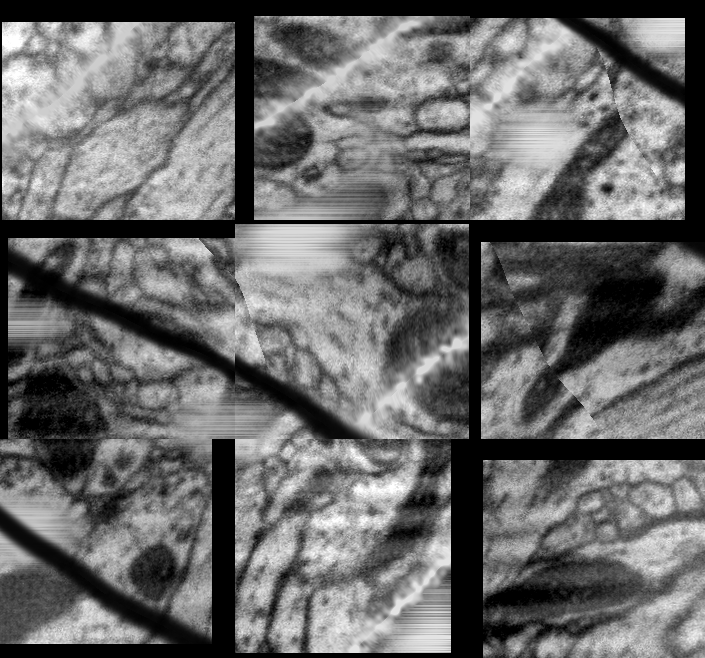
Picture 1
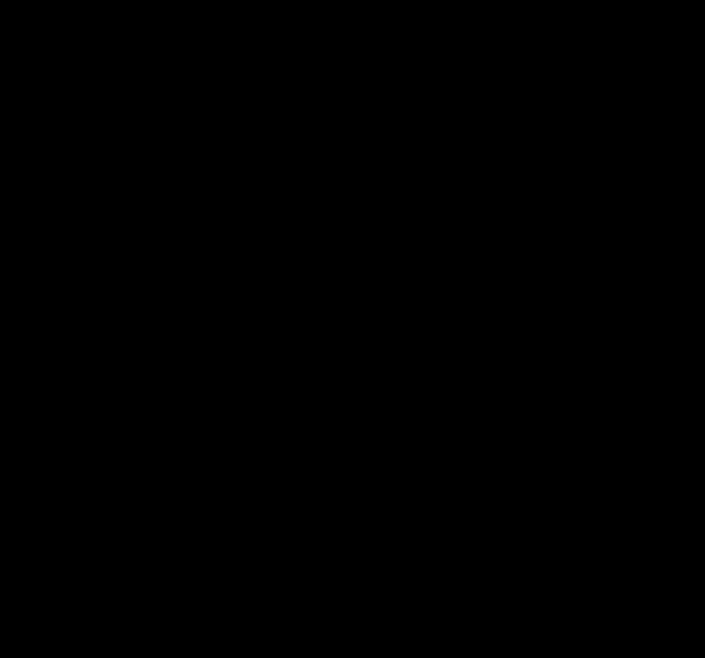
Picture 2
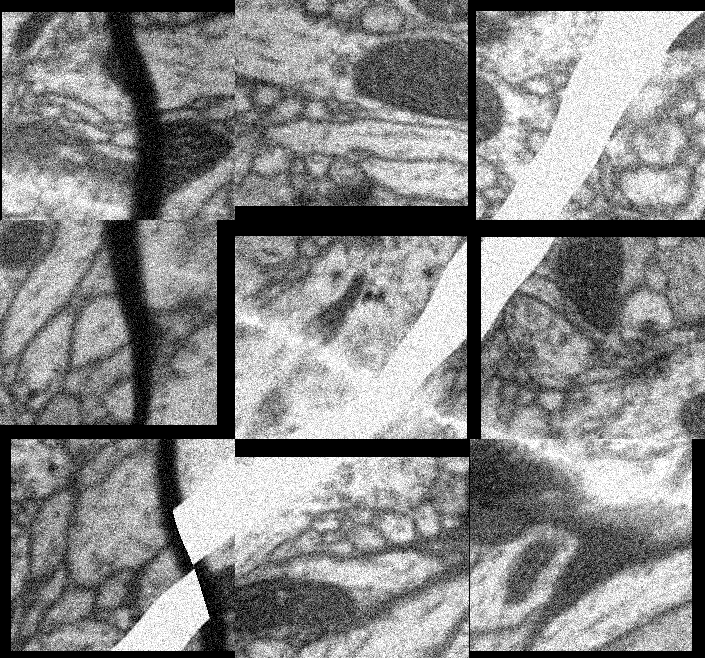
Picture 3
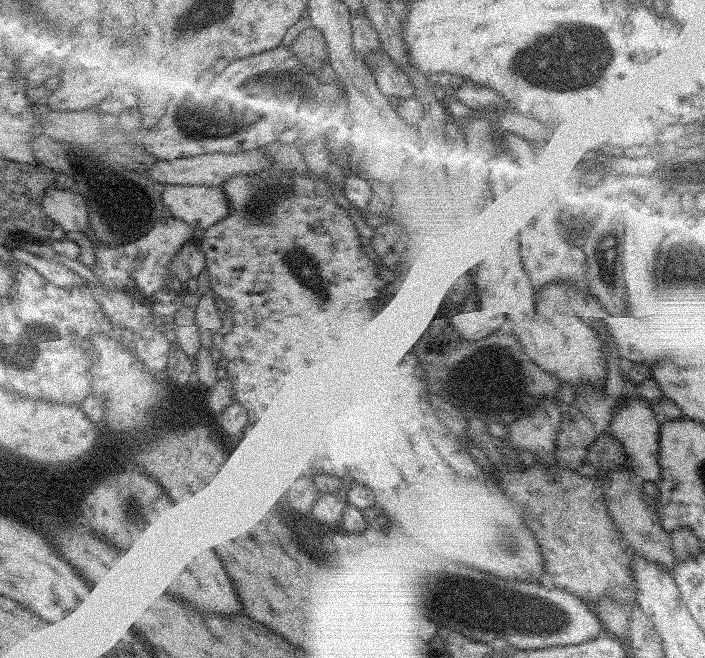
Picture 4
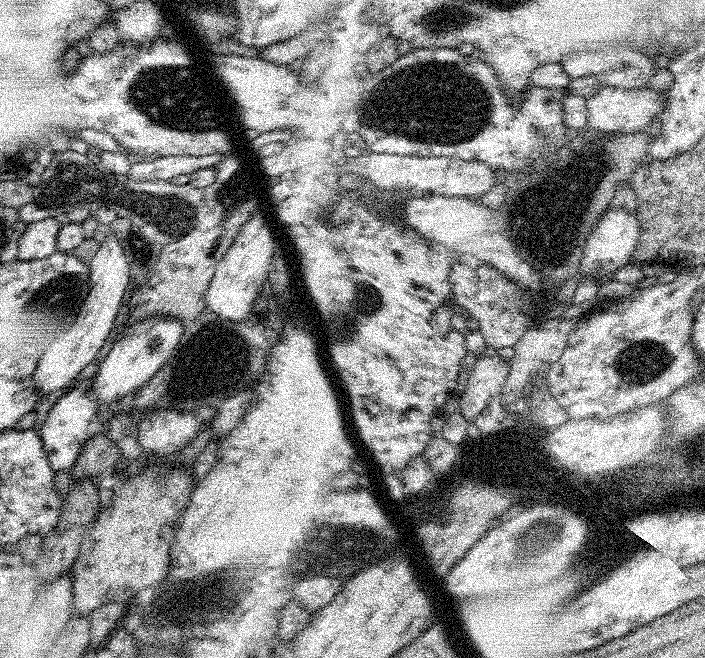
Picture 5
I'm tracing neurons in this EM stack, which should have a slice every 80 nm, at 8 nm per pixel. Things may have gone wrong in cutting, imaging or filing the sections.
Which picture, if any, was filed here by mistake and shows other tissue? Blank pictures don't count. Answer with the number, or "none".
none

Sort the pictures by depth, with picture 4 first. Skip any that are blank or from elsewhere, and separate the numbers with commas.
4, 5, 3, 1

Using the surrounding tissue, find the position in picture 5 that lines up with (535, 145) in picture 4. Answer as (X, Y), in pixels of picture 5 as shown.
(223, 167)

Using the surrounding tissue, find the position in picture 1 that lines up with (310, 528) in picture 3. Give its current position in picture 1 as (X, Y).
(580, 510)

